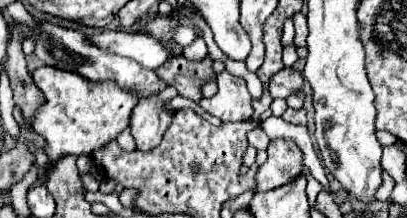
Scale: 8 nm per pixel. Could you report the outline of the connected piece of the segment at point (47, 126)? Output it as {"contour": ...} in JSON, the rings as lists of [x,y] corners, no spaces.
{"contour":[[[40,66],[32,74],[34,84],[44,96],[44,104],[38,108],[30,124],[32,132],[46,140],[44,152],[48,156],[48,170],[40,174],[44,180],[60,158],[68,154],[92,156],[92,152],[116,140],[116,136],[128,126],[130,114],[138,104],[136,96],[124,92],[114,82],[90,82],[74,72],[60,72],[58,68],[50,66]]]}

